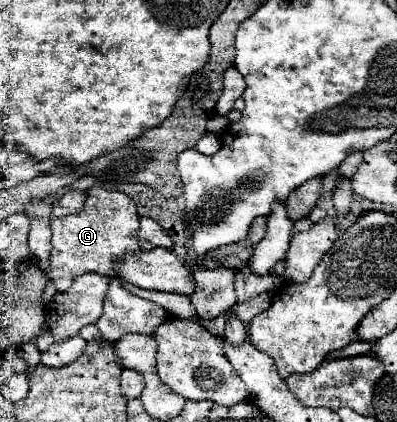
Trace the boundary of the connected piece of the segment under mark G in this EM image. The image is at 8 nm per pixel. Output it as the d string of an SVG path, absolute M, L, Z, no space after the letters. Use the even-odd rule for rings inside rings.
M91 187L87 191L85 207L79 215L57 217L51 221L53 229L53 253L51 253L51 273L57 291L69 289L75 277L93 271L107 277L115 277L113 261L125 253L135 253L139 249L139 215L135 201L119 191L107 191L101 187Z

